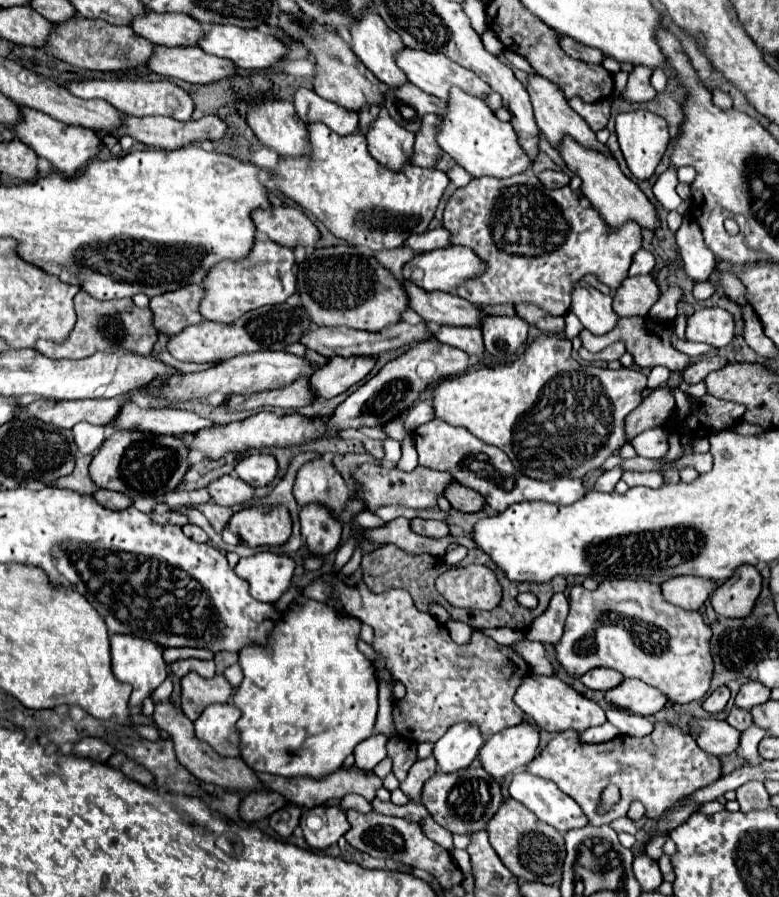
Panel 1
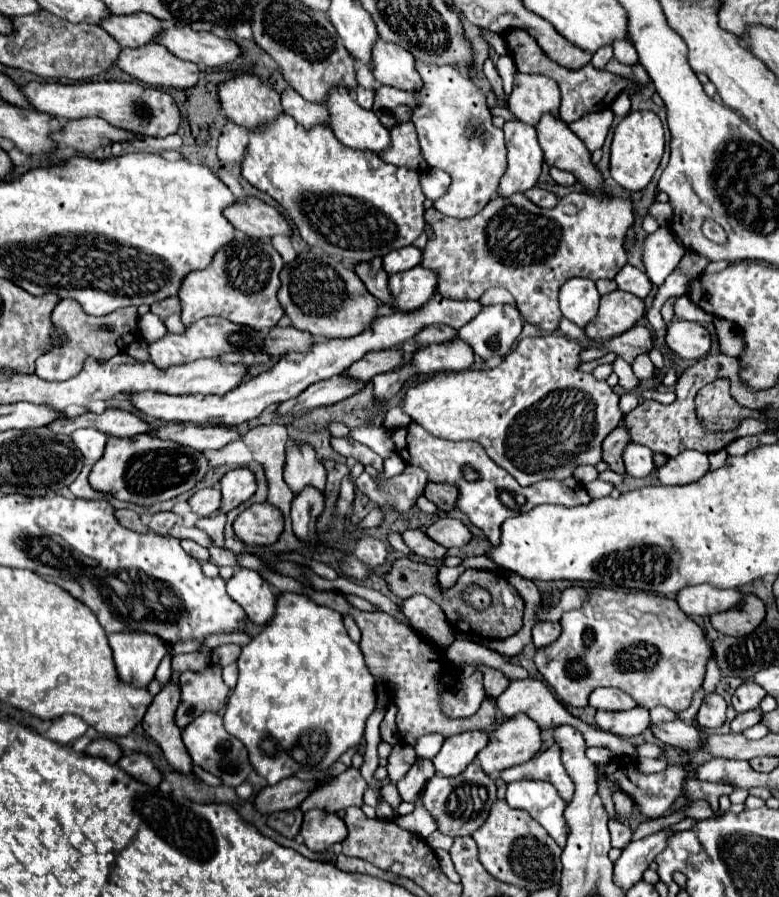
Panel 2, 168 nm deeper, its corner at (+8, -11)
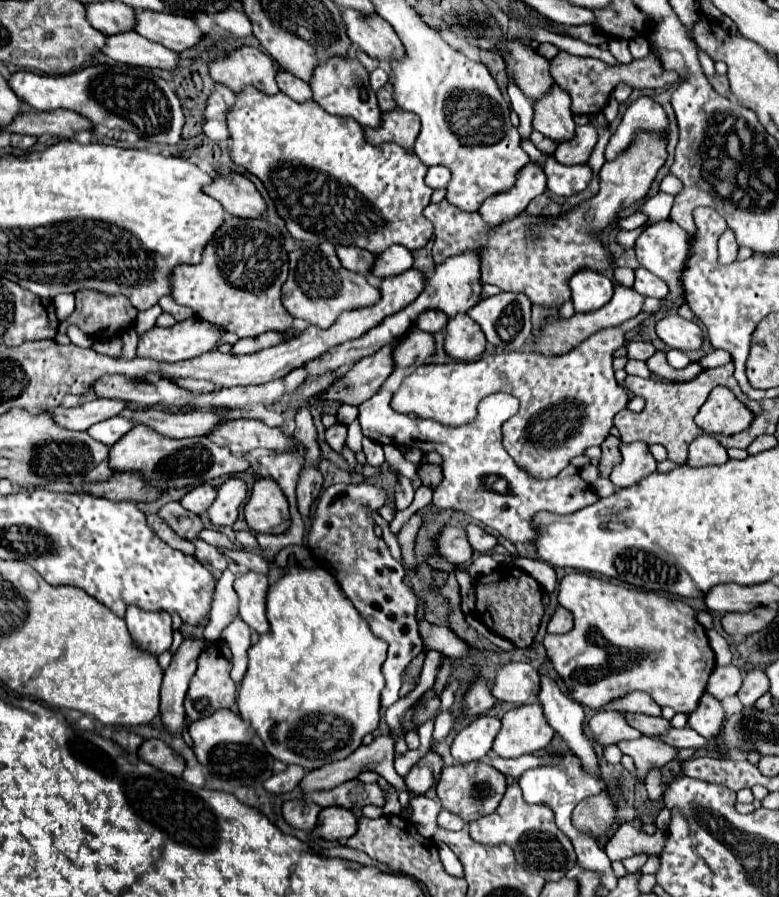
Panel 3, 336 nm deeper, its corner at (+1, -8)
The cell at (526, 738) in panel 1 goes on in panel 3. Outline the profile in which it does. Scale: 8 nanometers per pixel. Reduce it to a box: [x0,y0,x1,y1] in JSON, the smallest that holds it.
[492,704,554,758]

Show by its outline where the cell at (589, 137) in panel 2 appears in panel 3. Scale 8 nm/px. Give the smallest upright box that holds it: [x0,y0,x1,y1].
[554,124,598,166]

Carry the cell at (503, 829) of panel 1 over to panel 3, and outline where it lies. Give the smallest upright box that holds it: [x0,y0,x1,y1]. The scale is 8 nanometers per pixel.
[468,784,576,880]

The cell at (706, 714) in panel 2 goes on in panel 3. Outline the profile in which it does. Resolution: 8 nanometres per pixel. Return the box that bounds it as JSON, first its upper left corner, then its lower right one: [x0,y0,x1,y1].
[688,694,724,738]

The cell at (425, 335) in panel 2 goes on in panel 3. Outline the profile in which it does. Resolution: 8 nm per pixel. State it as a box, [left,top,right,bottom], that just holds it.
[416,310,448,334]

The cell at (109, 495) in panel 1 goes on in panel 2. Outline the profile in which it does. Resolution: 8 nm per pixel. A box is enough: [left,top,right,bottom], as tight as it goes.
[115,509,147,531]

